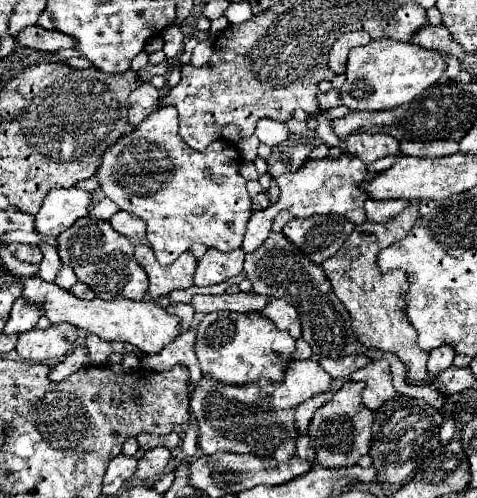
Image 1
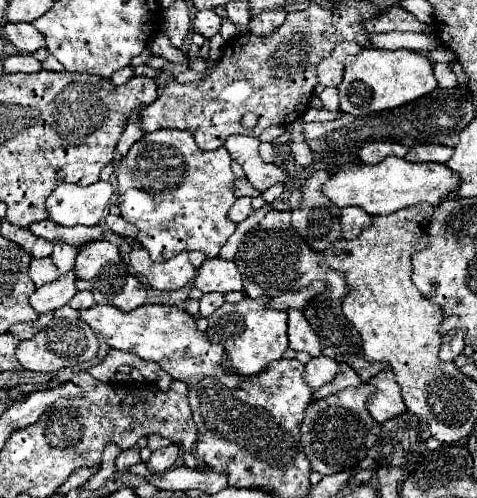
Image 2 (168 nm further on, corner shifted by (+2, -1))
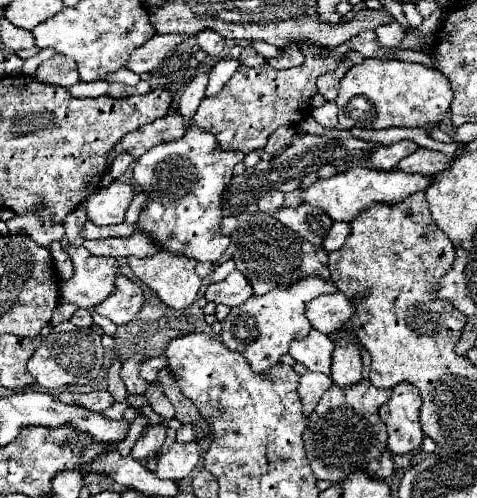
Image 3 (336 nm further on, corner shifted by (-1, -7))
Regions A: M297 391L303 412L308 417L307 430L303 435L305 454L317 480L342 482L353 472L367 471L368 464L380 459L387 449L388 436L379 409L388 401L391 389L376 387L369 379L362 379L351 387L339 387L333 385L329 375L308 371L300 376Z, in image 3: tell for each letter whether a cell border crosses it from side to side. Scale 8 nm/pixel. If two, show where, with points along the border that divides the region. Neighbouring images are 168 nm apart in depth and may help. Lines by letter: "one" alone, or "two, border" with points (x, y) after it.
A: two, border (332, 384), (322, 394), (308, 416)

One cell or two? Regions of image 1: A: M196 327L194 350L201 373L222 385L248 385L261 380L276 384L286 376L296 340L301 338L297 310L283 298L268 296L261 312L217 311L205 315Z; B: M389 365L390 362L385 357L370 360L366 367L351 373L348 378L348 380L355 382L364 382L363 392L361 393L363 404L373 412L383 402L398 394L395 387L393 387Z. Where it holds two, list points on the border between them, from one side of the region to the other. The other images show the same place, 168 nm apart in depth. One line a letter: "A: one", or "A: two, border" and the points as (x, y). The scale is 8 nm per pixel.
A: two, border (260, 312), (278, 328), (286, 330), (296, 339)
B: one

